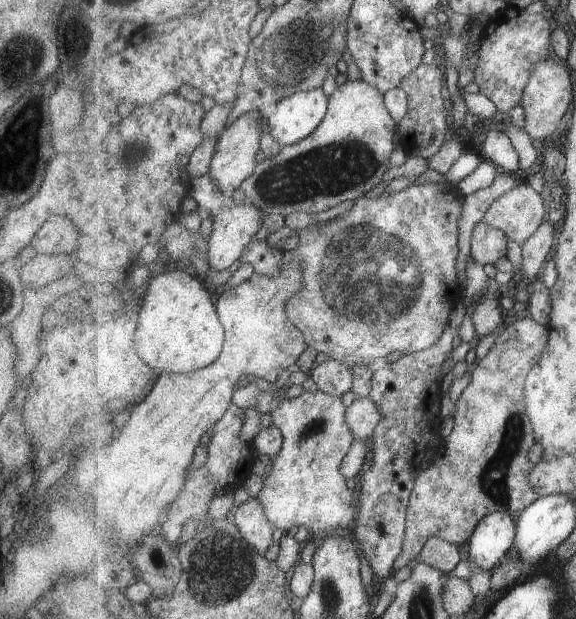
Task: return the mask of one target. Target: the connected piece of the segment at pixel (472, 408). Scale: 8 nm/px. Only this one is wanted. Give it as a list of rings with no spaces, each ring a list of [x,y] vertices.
[[[533,317],[513,321],[496,338],[489,352],[478,362],[471,382],[461,394],[454,416],[454,427],[445,438],[444,450],[435,458],[431,466],[422,468],[416,476],[416,486],[409,501],[406,519],[406,535],[401,554],[395,568],[409,566],[411,560],[419,561],[425,543],[433,537],[455,543],[470,542],[477,525],[488,514],[503,511],[517,517],[542,496],[530,481],[533,462],[529,460],[531,446],[535,444],[535,432],[531,418],[525,410],[526,380],[547,348],[549,329],[539,324]]]

